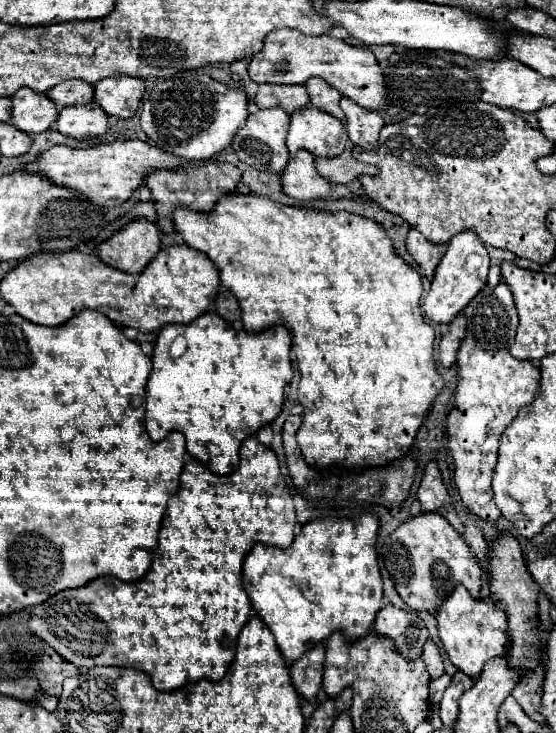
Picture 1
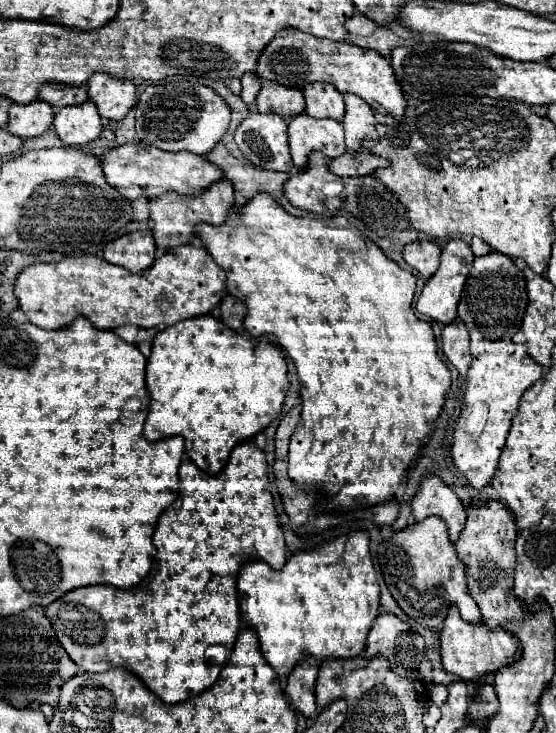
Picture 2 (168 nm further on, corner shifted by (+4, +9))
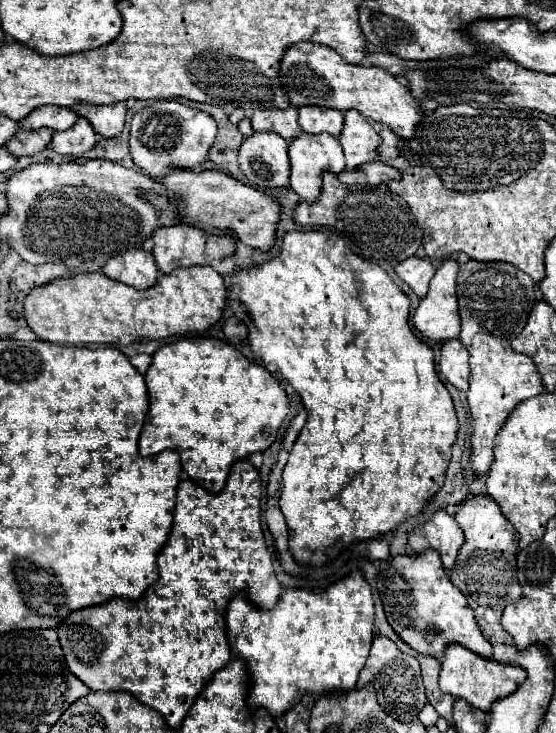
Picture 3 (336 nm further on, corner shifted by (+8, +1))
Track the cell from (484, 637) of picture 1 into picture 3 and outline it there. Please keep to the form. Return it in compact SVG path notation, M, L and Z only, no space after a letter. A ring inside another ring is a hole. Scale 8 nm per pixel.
M450 644L444 652L442 670L440 670L440 688L442 688L442 692L452 694L454 698L464 698L464 700L468 700L470 706L474 706L482 712L488 712L496 698L506 698L512 692L516 692L516 688L524 680L526 680L524 668L510 666L510 664L500 664L496 660L486 660L486 658L470 652L468 648L464 648L460 644Z

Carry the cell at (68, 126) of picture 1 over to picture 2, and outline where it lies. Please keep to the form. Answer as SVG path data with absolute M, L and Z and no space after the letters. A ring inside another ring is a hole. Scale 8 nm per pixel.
M86 100L70 108L60 108L54 116L54 130L68 146L86 146L102 132L102 118L96 112L96 104Z

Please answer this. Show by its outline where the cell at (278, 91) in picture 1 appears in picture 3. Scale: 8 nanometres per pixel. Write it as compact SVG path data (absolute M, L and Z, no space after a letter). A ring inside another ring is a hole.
M256 108L252 116L252 128L254 132L264 132L272 130L280 134L284 140L292 140L302 134L298 126L298 110L296 108L286 108L286 110L268 110L268 108Z

